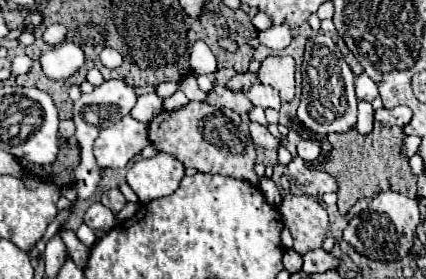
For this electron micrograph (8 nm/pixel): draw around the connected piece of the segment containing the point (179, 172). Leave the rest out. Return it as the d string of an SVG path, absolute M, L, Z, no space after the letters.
M158 153L152 159L136 161L126 175L128 185L138 195L140 203L168 197L178 189L184 177L184 165L170 153Z

